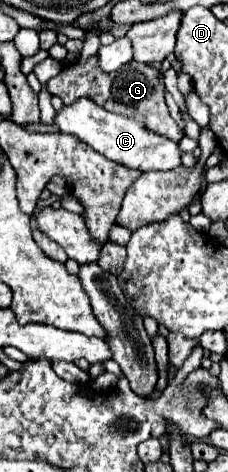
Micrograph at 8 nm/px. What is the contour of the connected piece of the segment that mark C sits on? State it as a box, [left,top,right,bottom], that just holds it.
[54,98,182,172]

